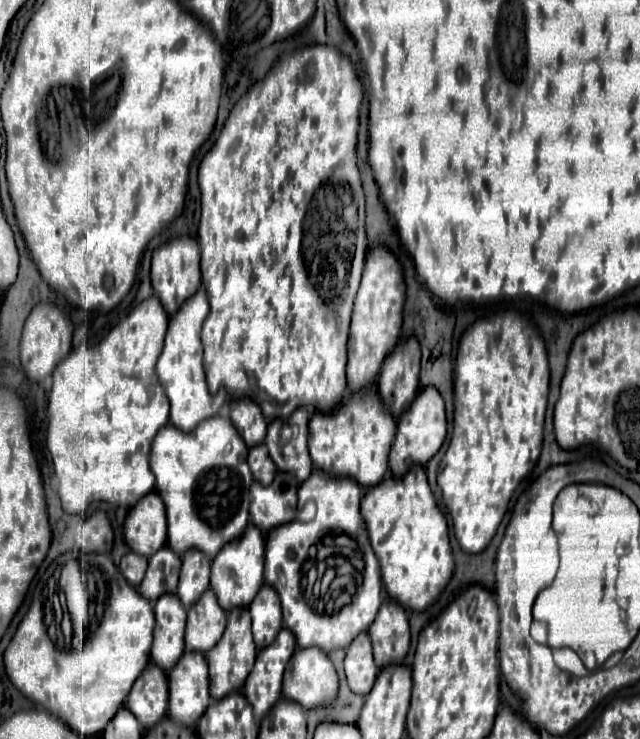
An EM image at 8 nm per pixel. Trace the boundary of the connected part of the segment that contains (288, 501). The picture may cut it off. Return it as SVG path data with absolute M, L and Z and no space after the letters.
M276 470L272 484L264 486L258 480L250 486L250 522L262 532L286 524L296 516L298 478L284 470Z

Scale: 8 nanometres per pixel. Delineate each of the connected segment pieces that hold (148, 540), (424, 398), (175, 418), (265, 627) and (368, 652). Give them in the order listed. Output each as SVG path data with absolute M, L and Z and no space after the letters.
M156 490L130 508L124 522L124 538L134 552L146 558L166 544L166 510Z
M426 386L418 392L418 396L412 400L410 408L398 418L398 430L396 440L392 444L390 452L390 470L394 476L402 476L406 468L412 464L426 464L442 446L446 436L446 410L444 400L440 392L434 386Z
M200 286L198 292L190 296L190 300L186 300L186 304L182 304L182 308L176 314L170 316L164 350L156 362L158 380L164 388L164 394L170 400L170 424L182 428L184 432L192 432L200 422L214 418L228 400L226 388L222 388L216 396L208 392L206 370L202 362L202 340L200 340L206 316L208 316L208 300L206 300L206 290Z
M264 584L248 608L252 616L254 642L260 650L270 644L270 640L278 634L278 628L282 628L282 612L276 590L270 584Z
M360 632L352 640L352 644L346 650L344 668L346 668L350 690L356 694L368 694L378 676L378 666L374 664L374 654L370 648L368 632Z

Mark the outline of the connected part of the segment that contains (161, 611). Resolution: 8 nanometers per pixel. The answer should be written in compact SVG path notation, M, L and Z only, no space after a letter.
M176 594L160 596L154 602L156 628L152 644L152 662L162 670L170 670L178 656L184 652L184 632L186 632L186 606Z

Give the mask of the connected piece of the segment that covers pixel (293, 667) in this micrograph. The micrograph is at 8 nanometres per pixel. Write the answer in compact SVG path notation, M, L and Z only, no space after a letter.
M296 648L286 664L282 694L304 708L330 704L338 692L338 676L320 648Z

